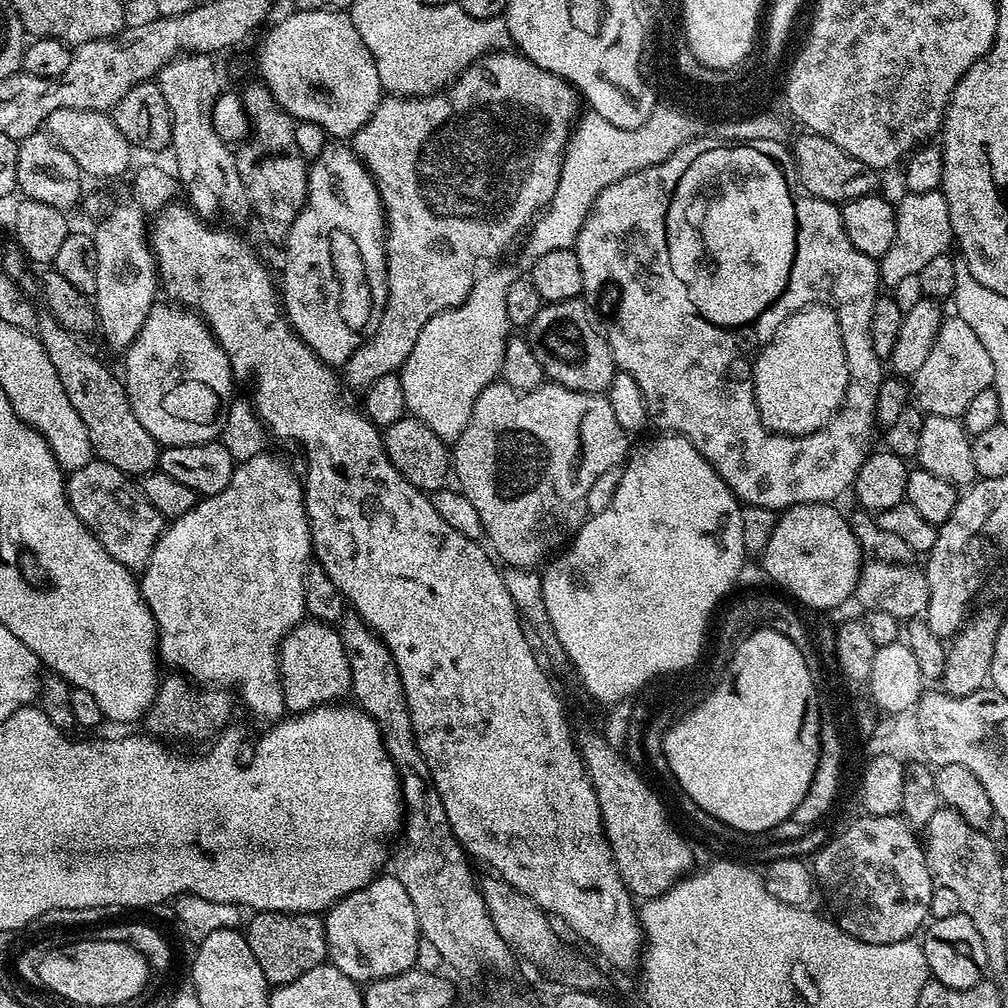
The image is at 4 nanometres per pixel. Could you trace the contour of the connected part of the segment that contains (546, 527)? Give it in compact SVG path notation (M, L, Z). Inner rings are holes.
M493 382L488 384L486 390L482 390L482 394L478 394L478 398L474 402L474 410L471 412L471 417L468 419L468 425L462 430L462 434L454 442L452 448L452 470L454 478L458 480L457 485L463 495L470 499L472 509L476 512L477 521L484 528L494 550L493 553L504 561L507 567L512 568L527 568L533 569L537 567L536 564L540 563L550 552L555 553L560 547L563 547L577 532L580 531L581 525L587 519L587 508L585 506L585 498L572 498L572 486L570 486L570 474L572 474L572 468L566 466L566 468L560 468L560 456L568 454L570 458L570 452L574 454L577 450L574 446L574 426L578 418L572 418L572 416L578 416L580 414L580 406L582 404L582 398L576 398L576 392L570 390L568 387L563 387L560 384L554 384L551 382L545 382L539 387L535 388L532 392L516 392L509 384L503 382Z

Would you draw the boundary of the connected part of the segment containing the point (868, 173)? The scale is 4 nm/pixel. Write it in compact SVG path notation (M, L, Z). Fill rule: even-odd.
M802 132L792 145L797 181L807 195L822 198L824 203L842 206L854 198L873 195L879 188L879 173L865 163L848 156L834 142L816 133Z

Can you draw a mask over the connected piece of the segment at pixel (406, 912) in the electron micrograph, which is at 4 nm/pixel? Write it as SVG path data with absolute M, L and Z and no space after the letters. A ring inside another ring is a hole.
M381 874L366 887L344 896L337 904L327 909L323 922L328 943L328 960L352 980L371 982L390 978L408 971L417 963L416 955L420 952L420 944L422 945L418 918L414 914L414 902L410 902L410 894L406 894L402 882L398 882L395 875Z

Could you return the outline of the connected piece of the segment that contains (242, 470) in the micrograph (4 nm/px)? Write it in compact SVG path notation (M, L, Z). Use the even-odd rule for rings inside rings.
M261 454L237 463L230 478L230 486L213 496L197 499L196 505L186 514L175 517L160 534L160 541L150 554L150 562L144 568L138 583L146 606L156 623L158 633L158 656L169 664L169 669L183 674L200 686L231 686L244 699L244 704L260 720L275 722L285 715L284 687L280 684L280 643L284 635L291 632L306 619L306 584L308 569L314 560L312 550L312 527L308 524L308 512L304 508L304 489L299 475L292 473L292 468L276 456Z

